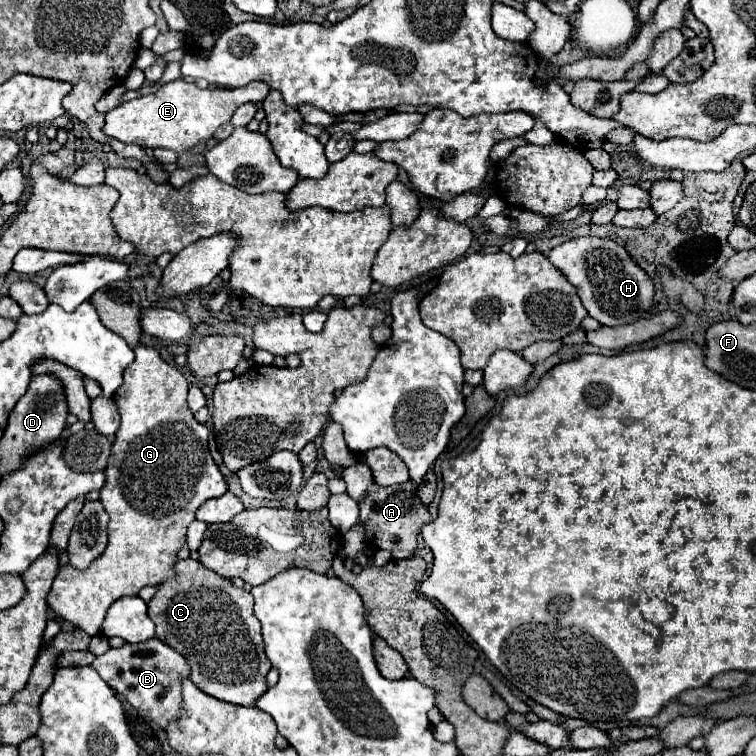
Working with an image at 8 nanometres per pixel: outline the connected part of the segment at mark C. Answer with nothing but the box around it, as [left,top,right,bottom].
[149,558,271,706]

